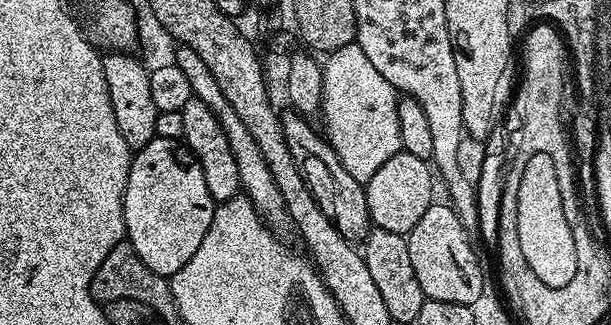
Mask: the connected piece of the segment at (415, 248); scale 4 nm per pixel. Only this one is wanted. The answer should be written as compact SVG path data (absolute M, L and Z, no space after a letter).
M433 202L406 238L409 262L413 262L413 274L417 274L417 282L427 300L470 306L484 293L483 268L471 245L472 233L468 232L450 203Z

